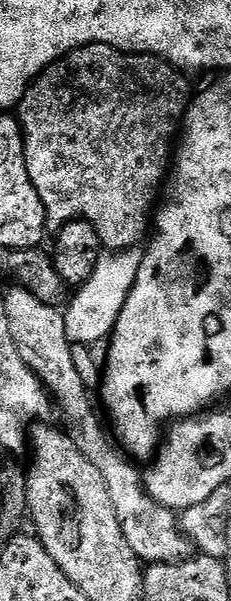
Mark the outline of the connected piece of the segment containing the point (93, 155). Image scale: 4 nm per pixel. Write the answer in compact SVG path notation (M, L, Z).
M90 44L73 50L62 60L48 66L28 86L27 91L23 93L22 100L17 105L17 119L19 125L23 127L23 153L29 170L29 178L47 211L48 229L58 230L74 220L88 220L97 230L104 249L112 252L138 249L148 239L149 229L153 224L153 213L156 211L161 189L169 175L169 165L173 160L173 145L180 135L181 121L185 116L185 100L183 104L183 92L179 89L178 75L180 76L180 73L175 65L170 64L167 60L162 60L159 56L122 52L104 44Z

